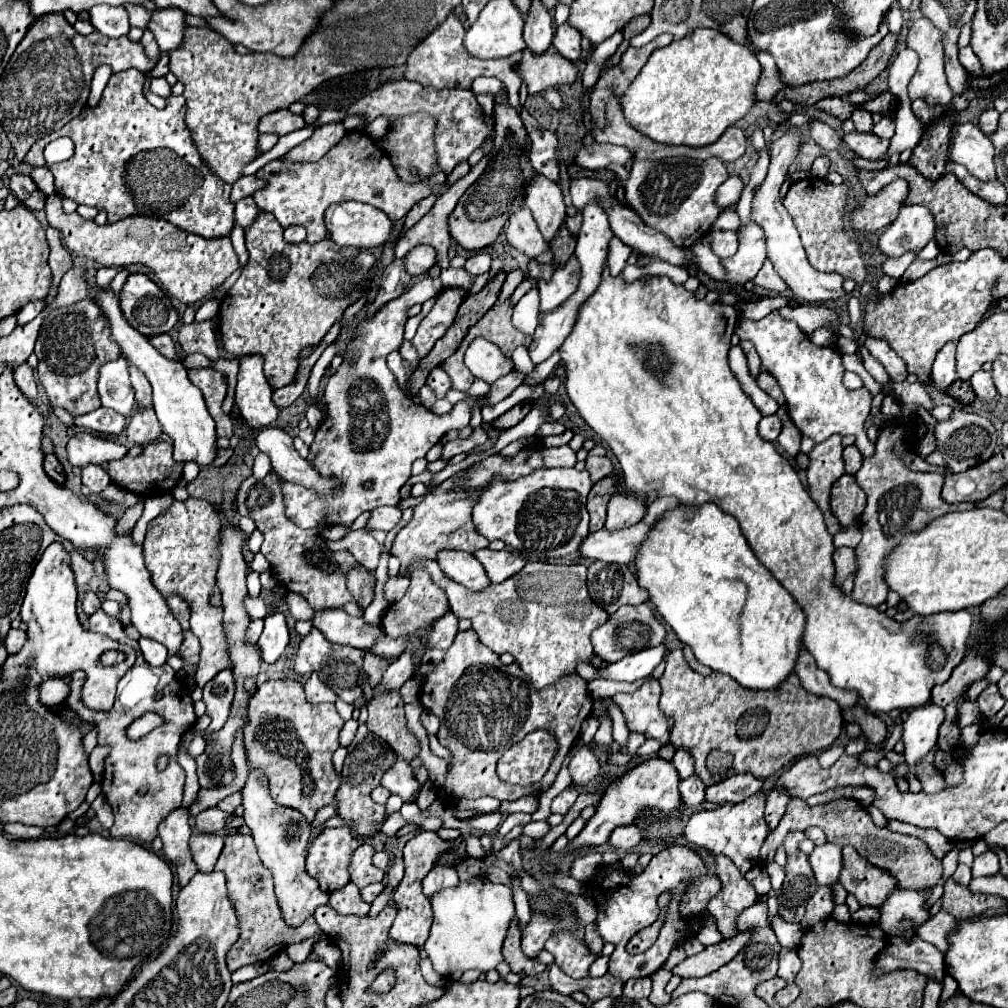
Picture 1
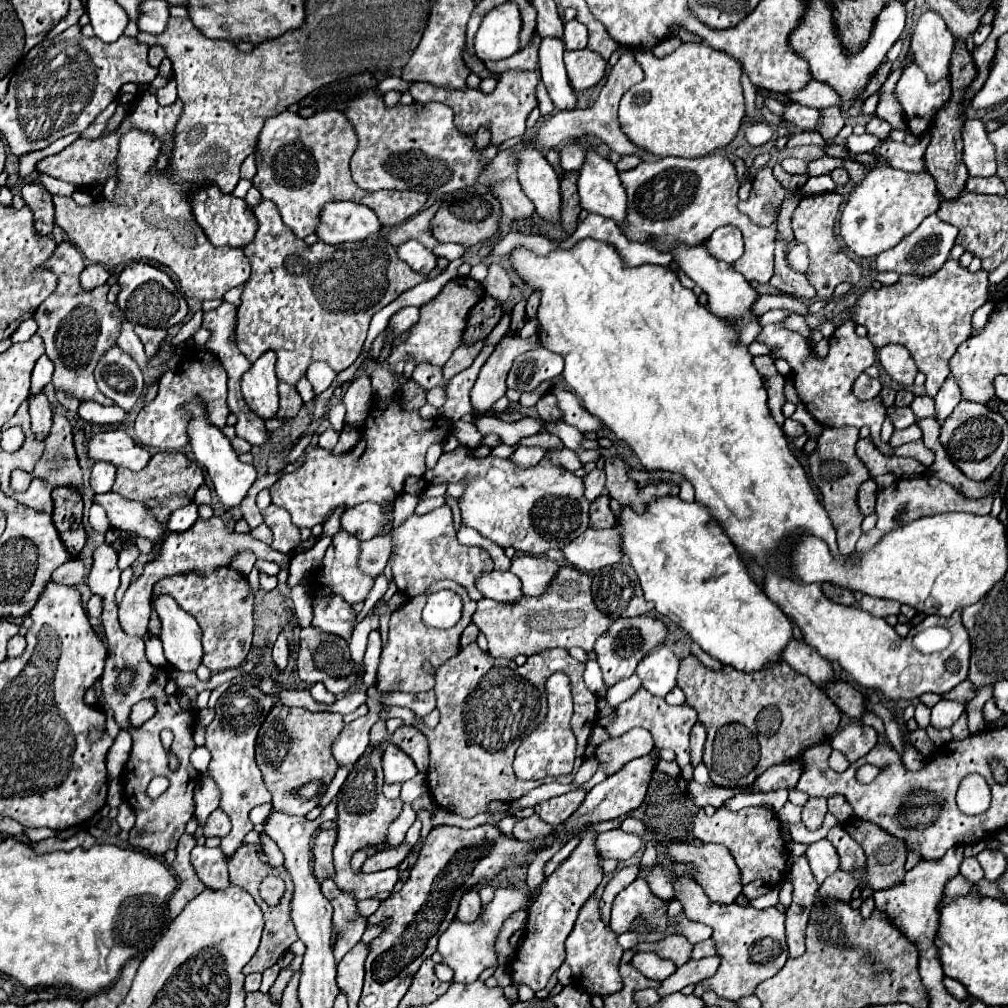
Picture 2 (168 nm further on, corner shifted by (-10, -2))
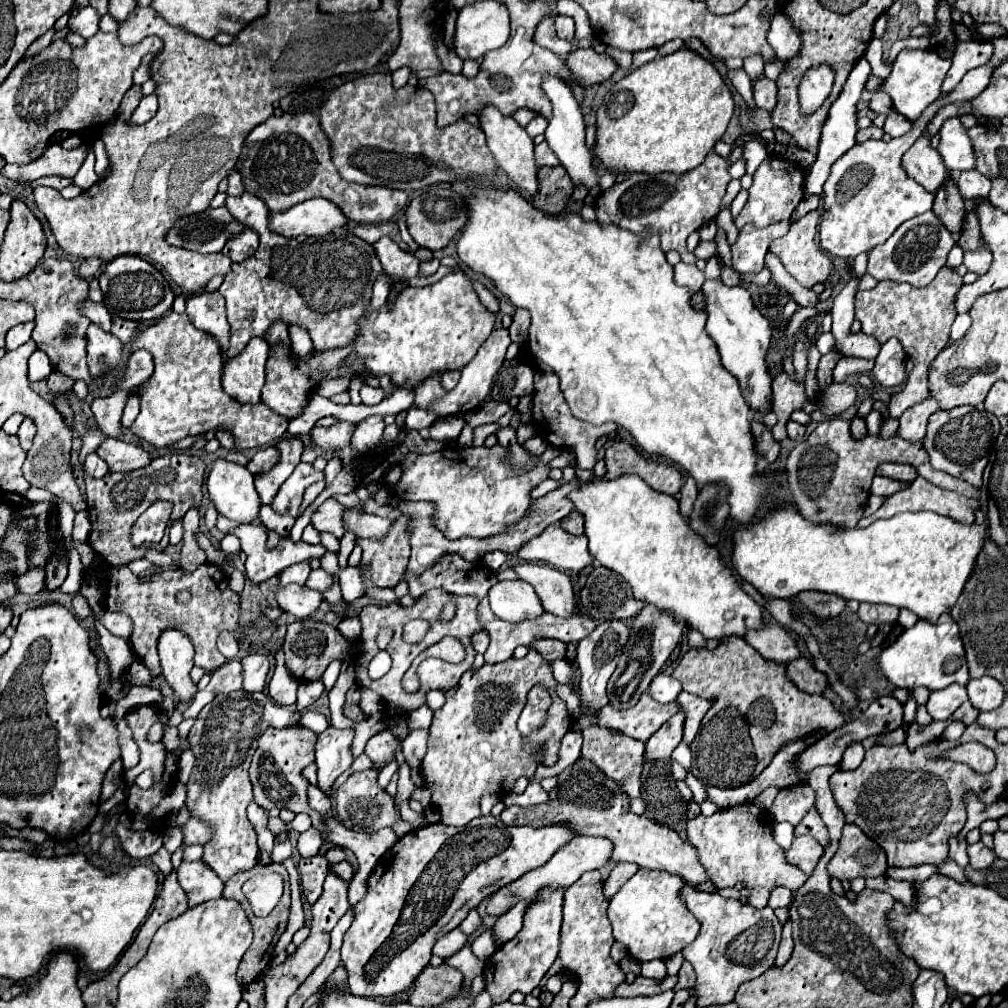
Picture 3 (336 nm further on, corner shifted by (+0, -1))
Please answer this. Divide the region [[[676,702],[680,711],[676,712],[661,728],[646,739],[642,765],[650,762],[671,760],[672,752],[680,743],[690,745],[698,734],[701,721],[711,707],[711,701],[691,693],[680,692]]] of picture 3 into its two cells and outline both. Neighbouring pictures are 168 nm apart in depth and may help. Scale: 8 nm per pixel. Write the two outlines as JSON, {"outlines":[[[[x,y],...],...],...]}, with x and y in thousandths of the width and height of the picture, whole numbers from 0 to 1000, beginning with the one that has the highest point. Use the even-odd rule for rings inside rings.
{"outlines":[[[[679,686],[672,689],[671,696],[674,697],[675,705],[680,709],[677,737],[685,739],[692,728],[695,715],[706,697],[698,691],[688,690]]],[[[677,705],[671,706],[670,710],[641,733],[638,760],[645,756],[666,754],[668,744],[677,737],[679,713],[680,709]]]]}

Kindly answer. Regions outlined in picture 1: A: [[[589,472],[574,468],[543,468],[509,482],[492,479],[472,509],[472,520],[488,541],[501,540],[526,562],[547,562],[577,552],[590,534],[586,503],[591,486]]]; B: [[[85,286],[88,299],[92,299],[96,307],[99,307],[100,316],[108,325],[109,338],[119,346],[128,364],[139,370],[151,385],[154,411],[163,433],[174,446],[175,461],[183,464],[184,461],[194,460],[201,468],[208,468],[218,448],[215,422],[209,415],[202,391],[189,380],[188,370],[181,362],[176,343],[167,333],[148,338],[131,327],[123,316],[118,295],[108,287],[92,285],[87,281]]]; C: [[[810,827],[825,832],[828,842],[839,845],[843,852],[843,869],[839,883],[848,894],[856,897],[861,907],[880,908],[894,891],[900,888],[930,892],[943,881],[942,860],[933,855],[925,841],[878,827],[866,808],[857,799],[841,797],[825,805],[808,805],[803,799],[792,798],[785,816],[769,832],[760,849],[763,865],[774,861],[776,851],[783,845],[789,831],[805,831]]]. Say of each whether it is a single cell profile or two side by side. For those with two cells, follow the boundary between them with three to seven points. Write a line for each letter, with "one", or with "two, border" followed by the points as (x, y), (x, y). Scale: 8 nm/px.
A: one
B: two, border (148, 338), (164, 356), (180, 361)
C: two, border (841, 847), (843, 845), (850, 845), (874, 866), (885, 868), (895, 878), (900, 887)

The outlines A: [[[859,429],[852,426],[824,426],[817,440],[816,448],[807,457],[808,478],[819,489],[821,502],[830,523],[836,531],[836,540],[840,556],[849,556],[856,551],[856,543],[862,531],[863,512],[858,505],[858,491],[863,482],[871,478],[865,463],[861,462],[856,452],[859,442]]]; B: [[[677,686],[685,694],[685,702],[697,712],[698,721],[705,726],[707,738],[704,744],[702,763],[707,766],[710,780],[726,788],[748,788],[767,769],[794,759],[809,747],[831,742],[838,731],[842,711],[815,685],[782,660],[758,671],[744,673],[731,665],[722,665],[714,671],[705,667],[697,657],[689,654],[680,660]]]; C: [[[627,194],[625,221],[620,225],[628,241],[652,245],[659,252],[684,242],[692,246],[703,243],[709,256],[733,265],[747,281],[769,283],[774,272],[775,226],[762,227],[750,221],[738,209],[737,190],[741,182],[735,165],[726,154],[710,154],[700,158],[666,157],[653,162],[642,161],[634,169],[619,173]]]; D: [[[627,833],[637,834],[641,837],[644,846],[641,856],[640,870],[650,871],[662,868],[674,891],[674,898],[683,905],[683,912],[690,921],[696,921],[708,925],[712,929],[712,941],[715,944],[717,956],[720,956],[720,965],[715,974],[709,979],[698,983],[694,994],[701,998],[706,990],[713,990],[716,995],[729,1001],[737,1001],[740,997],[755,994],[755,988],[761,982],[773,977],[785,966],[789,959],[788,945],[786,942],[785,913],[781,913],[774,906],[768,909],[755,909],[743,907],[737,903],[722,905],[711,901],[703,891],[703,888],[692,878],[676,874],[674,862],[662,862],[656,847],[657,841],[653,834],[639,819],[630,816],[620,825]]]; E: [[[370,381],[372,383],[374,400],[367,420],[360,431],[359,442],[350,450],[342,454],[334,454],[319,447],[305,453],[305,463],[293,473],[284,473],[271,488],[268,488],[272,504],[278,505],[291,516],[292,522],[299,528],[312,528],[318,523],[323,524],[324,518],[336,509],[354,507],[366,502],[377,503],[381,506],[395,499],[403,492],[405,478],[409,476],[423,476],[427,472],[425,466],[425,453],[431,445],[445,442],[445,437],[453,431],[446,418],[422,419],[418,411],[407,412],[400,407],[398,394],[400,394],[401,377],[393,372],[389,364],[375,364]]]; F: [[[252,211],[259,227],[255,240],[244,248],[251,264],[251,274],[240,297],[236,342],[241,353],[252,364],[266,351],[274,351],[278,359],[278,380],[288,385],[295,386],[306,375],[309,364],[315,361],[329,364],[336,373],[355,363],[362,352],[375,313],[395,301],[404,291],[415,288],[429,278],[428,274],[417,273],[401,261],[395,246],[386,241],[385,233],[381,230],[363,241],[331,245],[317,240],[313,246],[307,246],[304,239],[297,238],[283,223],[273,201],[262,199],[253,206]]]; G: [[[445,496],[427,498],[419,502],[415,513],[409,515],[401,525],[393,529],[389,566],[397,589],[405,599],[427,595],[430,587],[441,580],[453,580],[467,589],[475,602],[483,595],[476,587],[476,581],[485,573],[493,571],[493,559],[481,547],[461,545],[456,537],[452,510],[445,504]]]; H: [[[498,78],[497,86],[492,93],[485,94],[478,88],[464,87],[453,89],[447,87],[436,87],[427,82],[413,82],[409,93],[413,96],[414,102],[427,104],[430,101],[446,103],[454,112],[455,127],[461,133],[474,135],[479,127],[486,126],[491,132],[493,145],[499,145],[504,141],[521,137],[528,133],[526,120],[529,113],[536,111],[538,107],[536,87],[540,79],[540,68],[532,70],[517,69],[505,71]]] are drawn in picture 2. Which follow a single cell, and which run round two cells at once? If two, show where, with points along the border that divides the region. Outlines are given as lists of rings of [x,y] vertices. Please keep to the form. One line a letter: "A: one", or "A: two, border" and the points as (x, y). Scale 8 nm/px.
A: one
B: one
C: two, border (703, 243), (719, 226), (733, 224), (741, 232), (743, 253), (731, 264)
D: one
E: one
F: one
G: two, border (445, 504), (424, 514), (414, 513)
H: one

